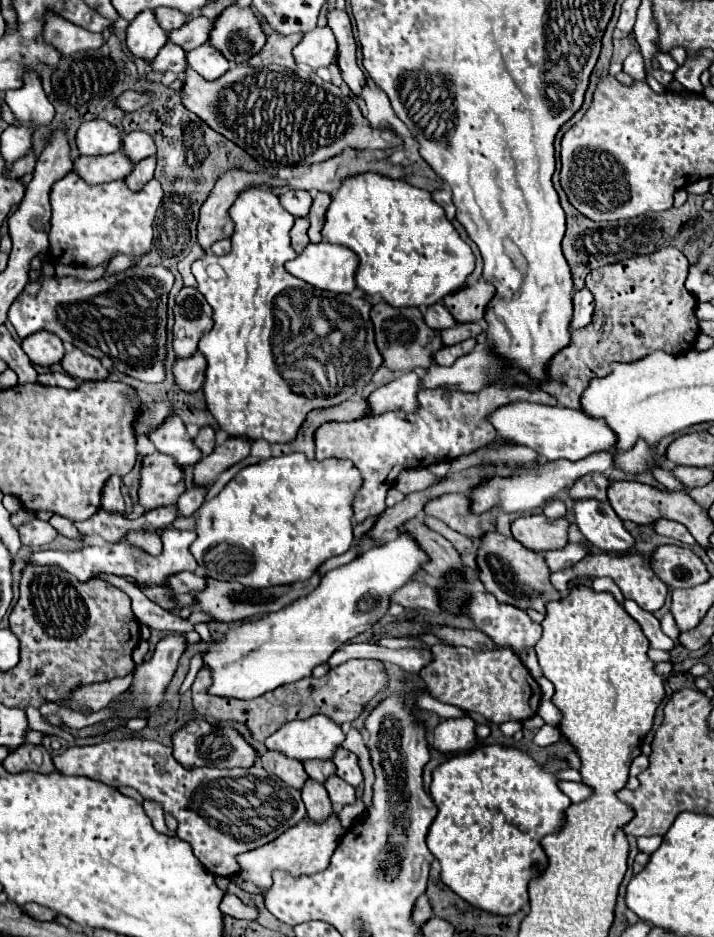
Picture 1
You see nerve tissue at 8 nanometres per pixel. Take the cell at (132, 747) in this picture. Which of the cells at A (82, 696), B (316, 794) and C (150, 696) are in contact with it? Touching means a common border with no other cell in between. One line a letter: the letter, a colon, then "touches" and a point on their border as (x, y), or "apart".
A: apart
B: touches (303, 802)
C: apart

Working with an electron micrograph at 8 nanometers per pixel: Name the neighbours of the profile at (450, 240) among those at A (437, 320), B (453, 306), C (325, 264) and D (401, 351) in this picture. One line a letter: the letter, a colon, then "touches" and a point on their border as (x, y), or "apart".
A: touches (432, 304)
B: touches (452, 292)
C: touches (352, 251)
D: touches (397, 307)

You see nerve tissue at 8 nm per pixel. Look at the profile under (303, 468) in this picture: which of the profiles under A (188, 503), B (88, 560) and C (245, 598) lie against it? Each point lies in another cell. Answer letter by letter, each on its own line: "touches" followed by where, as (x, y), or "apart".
A: touches (198, 508)
B: touches (190, 551)
C: touches (257, 587)

